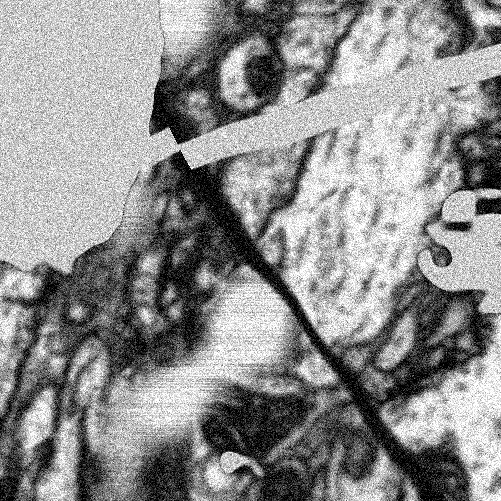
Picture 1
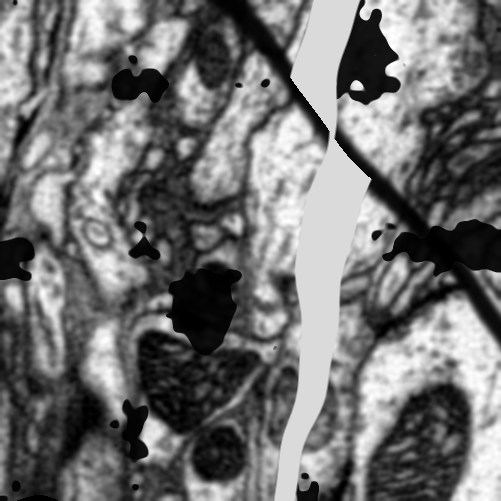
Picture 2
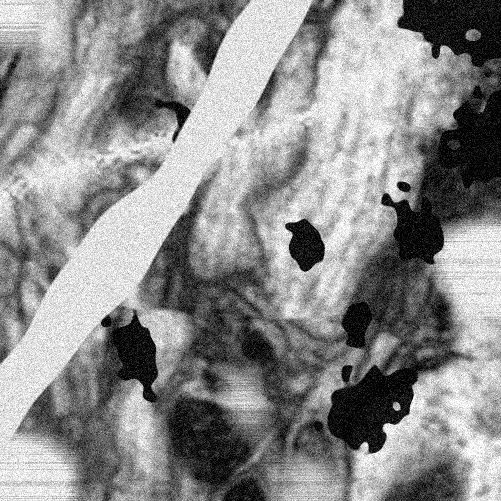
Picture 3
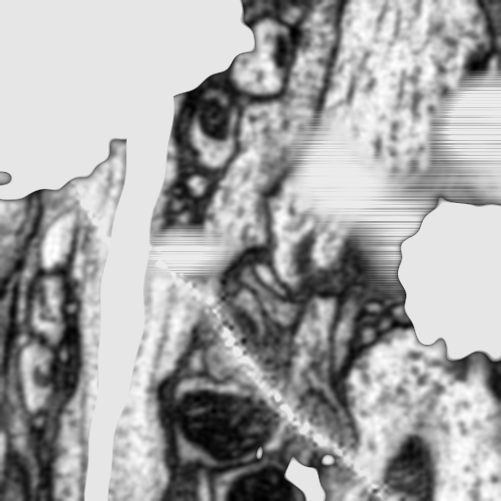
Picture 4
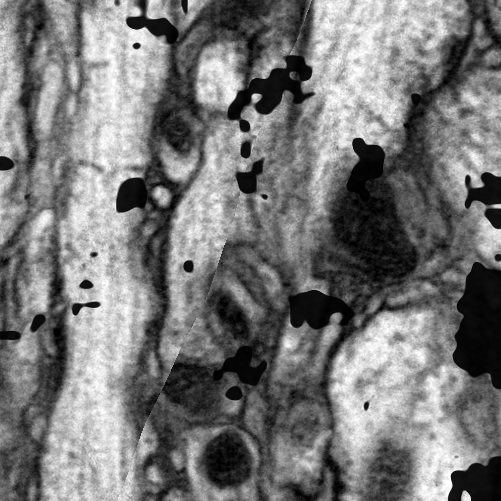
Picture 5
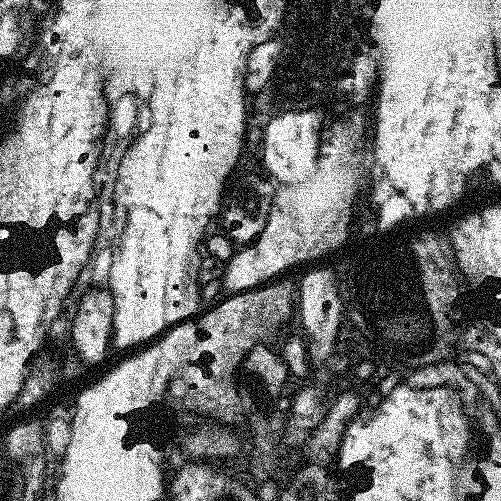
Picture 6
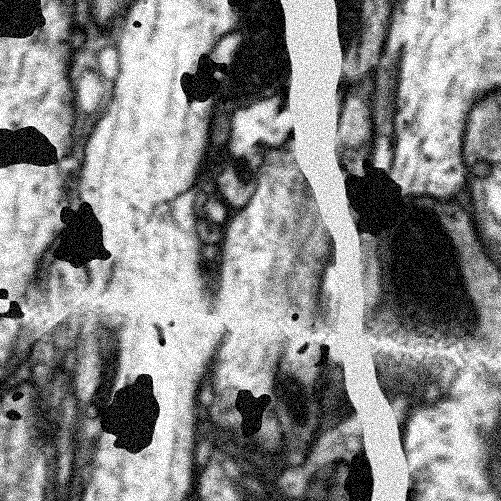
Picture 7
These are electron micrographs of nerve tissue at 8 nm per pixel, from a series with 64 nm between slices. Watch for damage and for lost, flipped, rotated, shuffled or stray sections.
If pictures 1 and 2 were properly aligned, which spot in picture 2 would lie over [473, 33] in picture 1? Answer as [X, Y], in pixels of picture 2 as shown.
[479, 10]

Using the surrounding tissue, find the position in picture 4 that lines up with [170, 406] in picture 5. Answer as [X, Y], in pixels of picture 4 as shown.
[195, 441]

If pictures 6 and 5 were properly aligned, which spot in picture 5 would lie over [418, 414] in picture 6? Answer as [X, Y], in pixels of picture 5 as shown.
[403, 336]

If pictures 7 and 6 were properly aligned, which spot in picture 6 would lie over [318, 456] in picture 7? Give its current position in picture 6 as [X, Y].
[289, 464]

